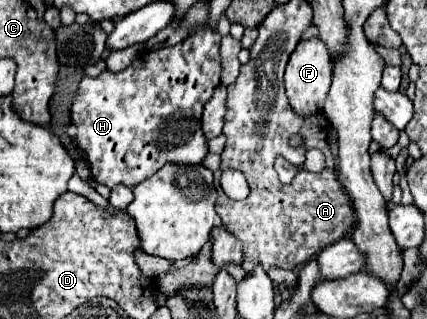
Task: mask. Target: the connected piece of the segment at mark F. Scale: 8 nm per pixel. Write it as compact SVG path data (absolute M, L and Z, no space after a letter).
M318 37L302 39L290 55L284 79L286 79L286 95L290 99L292 109L296 109L298 115L310 115L322 111L332 81L332 57L328 47L324 47L324 43L320 43Z

